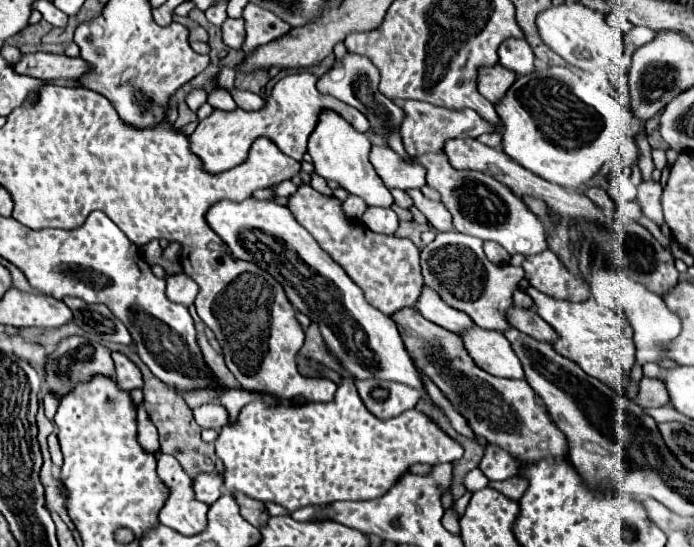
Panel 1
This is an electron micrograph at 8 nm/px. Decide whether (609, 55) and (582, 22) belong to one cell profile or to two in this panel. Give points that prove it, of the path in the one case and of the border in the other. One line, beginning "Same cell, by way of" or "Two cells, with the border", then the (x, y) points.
Same cell, by way of (598, 37)

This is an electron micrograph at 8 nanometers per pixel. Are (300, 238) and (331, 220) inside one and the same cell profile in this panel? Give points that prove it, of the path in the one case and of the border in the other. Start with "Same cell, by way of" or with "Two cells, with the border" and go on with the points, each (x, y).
Two cells, with the border (287, 207), (292, 212), (294, 219), (314, 236), (318, 245), (325, 249), (328, 255), (342, 266), (348, 277), (362, 289), (364, 294)

